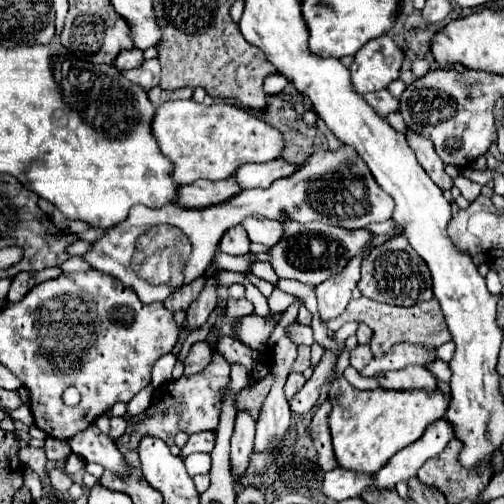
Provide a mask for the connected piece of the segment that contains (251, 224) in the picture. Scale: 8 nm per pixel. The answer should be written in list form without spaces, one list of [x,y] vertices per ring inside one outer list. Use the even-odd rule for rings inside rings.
[[[254,216],[254,218],[248,218],[242,222],[242,226],[246,228],[248,236],[252,242],[258,242],[258,244],[264,244],[264,246],[274,246],[282,234],[284,234],[284,224],[278,222],[278,220],[268,220],[268,218],[260,218]]]

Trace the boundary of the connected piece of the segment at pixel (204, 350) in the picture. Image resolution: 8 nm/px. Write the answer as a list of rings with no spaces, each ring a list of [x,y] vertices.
[[[196,342],[190,348],[188,358],[184,360],[184,376],[194,376],[194,374],[202,372],[210,360],[212,360],[210,344],[208,342]]]

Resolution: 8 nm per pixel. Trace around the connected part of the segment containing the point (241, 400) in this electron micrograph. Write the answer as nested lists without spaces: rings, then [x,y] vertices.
[[[270,372],[262,382],[258,382],[256,386],[252,386],[250,390],[244,388],[240,394],[238,394],[238,410],[246,408],[250,412],[250,416],[254,420],[258,420],[258,414],[260,414],[260,406],[264,402],[264,398],[268,396],[270,392],[270,386],[272,386],[272,378],[274,374]]]

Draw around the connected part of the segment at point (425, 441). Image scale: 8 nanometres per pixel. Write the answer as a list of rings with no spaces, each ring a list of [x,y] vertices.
[[[444,418],[434,422],[432,426],[428,426],[428,430],[420,440],[394,454],[390,462],[380,472],[376,472],[376,480],[372,488],[394,488],[398,480],[408,480],[416,476],[420,466],[428,458],[440,454],[450,440],[452,440],[452,430],[448,422]]]

